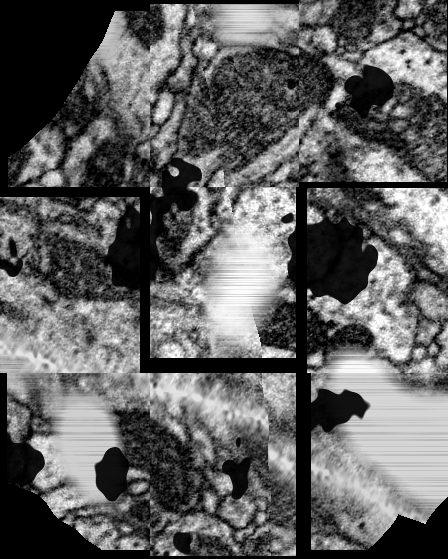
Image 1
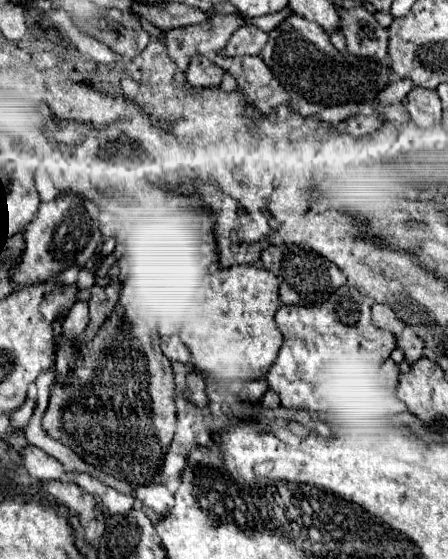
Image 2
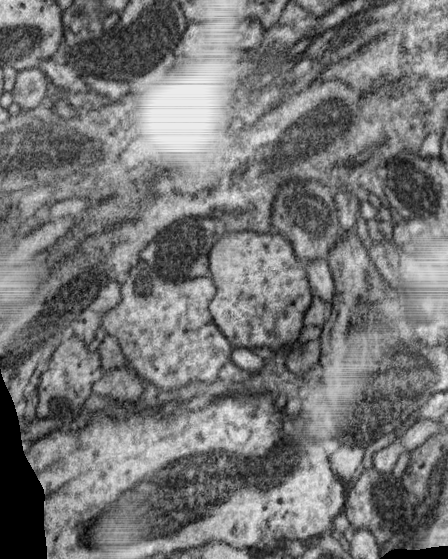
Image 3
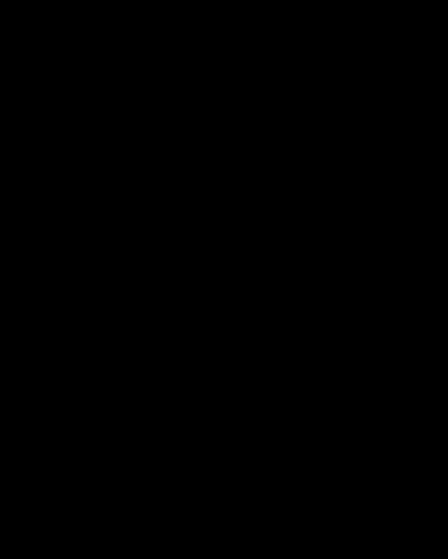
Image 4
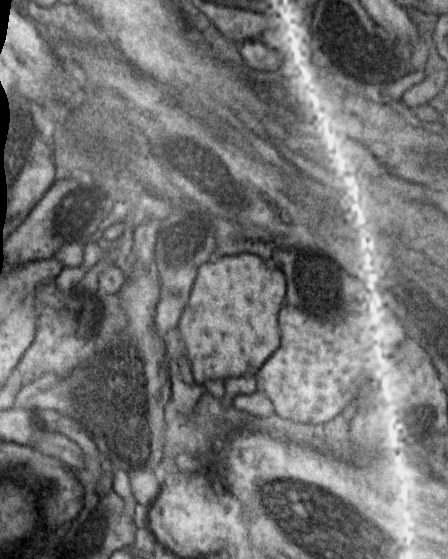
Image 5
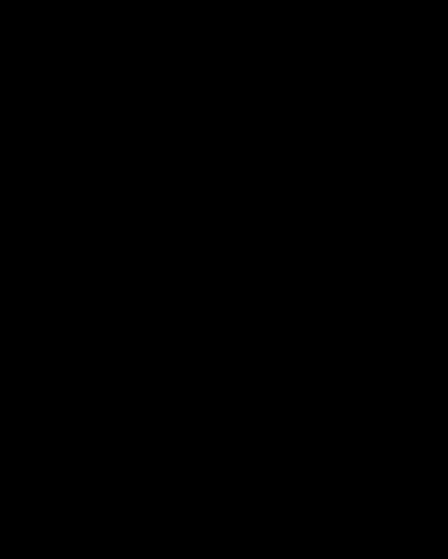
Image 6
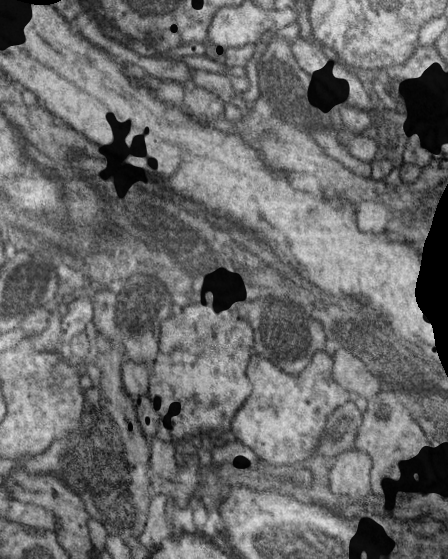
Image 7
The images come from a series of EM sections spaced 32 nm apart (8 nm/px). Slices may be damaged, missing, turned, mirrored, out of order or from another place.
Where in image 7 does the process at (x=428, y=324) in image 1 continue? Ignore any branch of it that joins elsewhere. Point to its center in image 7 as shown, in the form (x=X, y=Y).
(x=342, y=429)

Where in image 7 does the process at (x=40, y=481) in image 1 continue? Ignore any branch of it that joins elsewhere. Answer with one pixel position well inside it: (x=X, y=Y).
(x=244, y=25)

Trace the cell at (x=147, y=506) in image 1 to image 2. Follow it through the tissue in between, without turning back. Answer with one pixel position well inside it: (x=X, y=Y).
(x=366, y=37)

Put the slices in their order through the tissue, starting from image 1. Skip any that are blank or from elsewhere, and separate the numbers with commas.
1, 2, 3, 5, 7

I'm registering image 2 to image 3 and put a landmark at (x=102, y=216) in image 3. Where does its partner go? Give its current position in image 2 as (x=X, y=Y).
(x=381, y=239)

